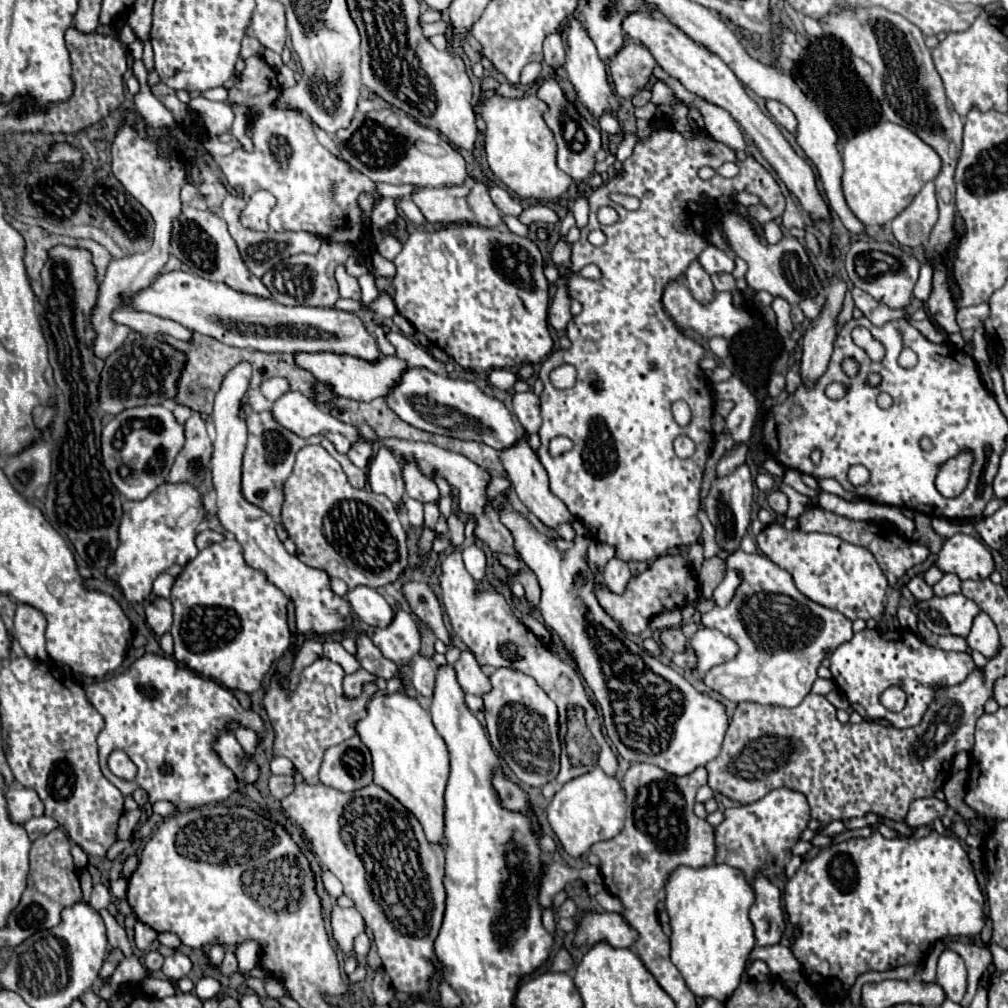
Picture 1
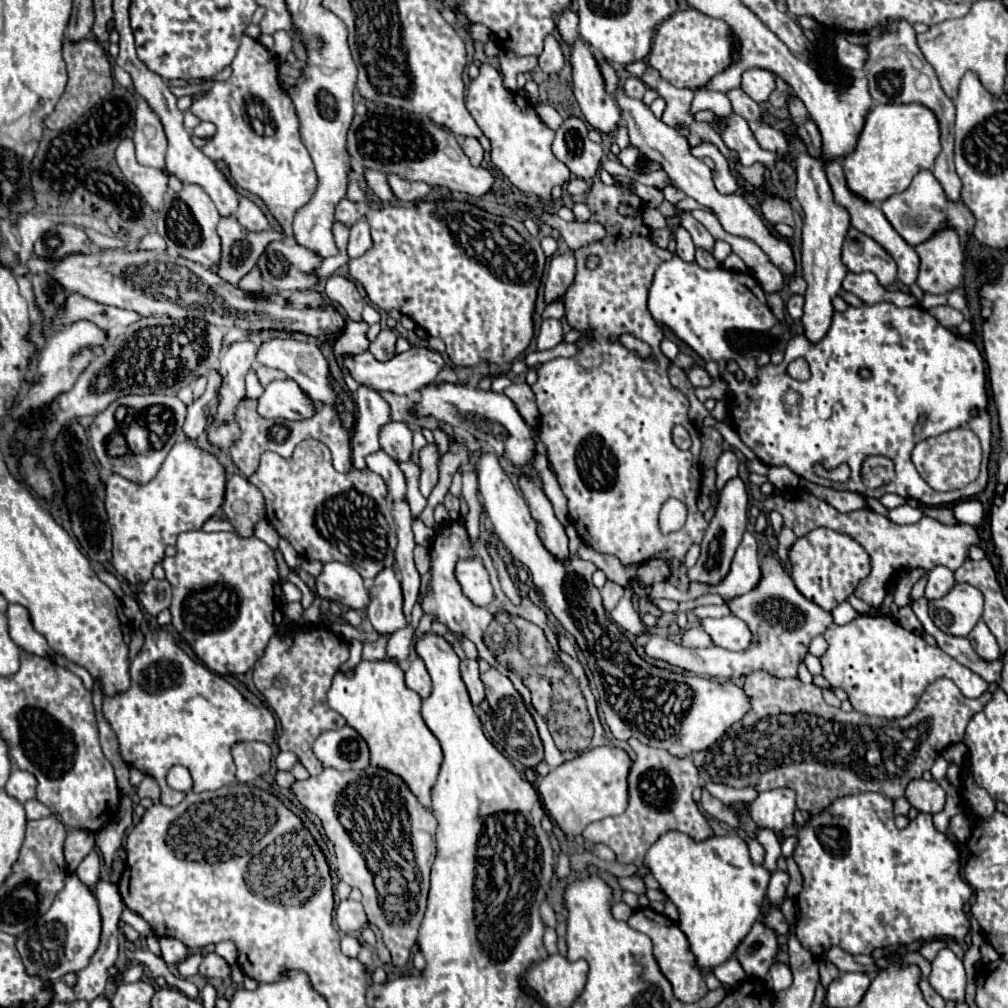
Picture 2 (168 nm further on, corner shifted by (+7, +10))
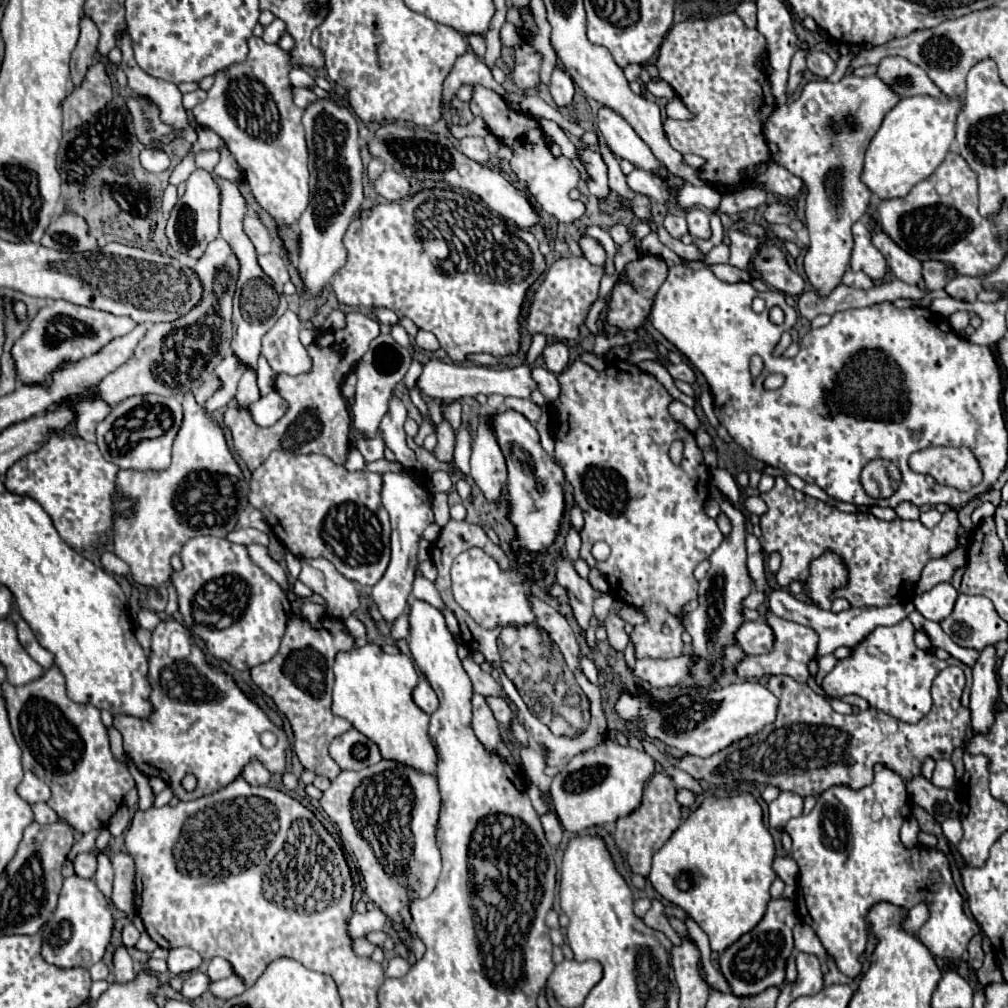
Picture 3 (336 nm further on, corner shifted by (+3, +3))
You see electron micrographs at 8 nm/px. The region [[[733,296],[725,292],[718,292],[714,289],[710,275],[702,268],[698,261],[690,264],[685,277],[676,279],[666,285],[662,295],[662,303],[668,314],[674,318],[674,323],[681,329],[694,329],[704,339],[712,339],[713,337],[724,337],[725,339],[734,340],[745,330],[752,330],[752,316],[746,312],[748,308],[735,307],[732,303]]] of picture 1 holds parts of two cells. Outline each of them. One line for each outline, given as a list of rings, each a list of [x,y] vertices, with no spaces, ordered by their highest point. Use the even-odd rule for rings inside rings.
[[[698,261],[690,264],[685,275],[686,285],[698,303],[707,305],[715,298],[716,289],[710,275]]]
[[[685,277],[676,279],[675,282],[670,282],[666,285],[662,295],[662,303],[668,314],[674,318],[674,323],[681,329],[694,329],[704,339],[712,339],[713,337],[724,337],[725,339],[734,340],[732,336],[736,337],[745,330],[752,330],[752,316],[746,312],[748,308],[735,307],[732,303],[733,296],[725,292],[716,292],[714,300],[709,304],[703,305],[694,299],[692,293],[686,285]]]

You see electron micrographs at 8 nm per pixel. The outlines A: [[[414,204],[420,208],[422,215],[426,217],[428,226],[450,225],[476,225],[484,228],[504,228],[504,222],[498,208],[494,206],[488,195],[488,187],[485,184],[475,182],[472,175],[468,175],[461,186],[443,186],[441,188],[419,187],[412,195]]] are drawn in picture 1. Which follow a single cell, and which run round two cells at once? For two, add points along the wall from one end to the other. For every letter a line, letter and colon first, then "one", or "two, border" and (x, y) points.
A: one

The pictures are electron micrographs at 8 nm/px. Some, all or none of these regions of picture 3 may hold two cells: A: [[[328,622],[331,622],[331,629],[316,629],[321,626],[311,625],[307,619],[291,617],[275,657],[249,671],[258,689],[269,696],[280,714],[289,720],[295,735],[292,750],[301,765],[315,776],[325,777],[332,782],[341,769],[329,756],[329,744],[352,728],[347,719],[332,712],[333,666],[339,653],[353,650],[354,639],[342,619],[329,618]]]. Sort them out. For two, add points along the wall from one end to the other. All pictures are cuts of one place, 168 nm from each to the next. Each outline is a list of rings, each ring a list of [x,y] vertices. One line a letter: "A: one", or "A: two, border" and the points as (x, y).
A: one

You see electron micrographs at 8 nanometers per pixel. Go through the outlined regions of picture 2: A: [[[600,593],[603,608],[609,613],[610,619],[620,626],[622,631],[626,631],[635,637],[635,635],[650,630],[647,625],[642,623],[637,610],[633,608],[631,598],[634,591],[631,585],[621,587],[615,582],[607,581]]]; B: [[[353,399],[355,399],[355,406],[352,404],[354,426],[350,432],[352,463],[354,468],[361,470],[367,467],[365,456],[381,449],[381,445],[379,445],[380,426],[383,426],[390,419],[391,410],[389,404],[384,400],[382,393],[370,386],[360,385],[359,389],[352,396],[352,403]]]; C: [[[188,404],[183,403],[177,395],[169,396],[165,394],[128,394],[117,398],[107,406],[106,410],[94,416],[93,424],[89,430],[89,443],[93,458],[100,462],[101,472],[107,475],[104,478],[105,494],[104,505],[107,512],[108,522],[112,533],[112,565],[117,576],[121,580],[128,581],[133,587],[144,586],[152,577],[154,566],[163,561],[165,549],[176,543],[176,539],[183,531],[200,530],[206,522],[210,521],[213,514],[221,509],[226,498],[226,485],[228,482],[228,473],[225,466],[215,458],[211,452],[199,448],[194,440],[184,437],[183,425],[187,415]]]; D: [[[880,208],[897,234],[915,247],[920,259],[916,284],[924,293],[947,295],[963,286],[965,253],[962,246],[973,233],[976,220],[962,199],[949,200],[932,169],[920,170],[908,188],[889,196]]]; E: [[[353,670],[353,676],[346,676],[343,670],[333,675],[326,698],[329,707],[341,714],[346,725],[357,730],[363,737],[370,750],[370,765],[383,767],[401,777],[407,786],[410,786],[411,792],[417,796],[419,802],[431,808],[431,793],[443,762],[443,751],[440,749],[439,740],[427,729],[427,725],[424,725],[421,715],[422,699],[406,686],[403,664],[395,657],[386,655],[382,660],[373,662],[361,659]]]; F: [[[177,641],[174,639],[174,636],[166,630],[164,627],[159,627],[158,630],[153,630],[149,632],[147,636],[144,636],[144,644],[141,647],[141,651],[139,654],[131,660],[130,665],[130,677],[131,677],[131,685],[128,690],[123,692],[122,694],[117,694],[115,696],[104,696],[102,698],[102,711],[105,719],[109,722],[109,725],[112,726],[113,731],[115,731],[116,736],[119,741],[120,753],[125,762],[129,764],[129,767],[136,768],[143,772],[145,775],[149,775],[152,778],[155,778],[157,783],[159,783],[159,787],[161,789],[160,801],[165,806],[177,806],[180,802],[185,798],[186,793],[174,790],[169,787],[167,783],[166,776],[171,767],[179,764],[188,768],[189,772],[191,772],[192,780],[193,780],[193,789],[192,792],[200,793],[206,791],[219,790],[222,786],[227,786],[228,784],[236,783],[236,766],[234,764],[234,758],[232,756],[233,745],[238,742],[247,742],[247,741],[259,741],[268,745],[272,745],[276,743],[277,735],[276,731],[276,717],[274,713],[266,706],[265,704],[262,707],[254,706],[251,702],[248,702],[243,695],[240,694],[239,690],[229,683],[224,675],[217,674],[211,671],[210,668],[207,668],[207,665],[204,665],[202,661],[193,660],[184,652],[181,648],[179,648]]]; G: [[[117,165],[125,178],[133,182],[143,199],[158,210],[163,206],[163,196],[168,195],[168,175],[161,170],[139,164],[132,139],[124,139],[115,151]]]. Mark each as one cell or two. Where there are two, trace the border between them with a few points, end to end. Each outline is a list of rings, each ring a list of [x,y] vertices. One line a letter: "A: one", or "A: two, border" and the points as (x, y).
A: two, border (624, 587), (620, 599), (609, 613)
B: one
C: two, border (182, 436), (166, 453), (160, 468), (151, 479), (136, 482), (119, 473), (106, 474)
D: two, border (962, 245), (955, 232), (950, 228), (945, 228), (915, 247)
E: one
F: one
G: one

